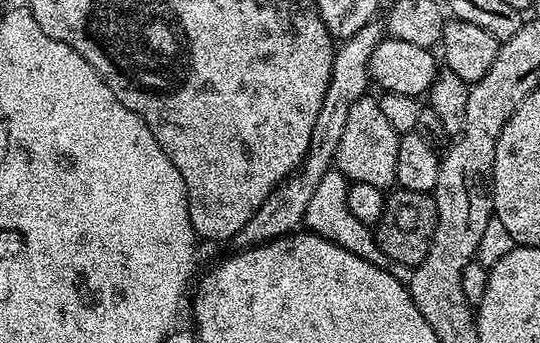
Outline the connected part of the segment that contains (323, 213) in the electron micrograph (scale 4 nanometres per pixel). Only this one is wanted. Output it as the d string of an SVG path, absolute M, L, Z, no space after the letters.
M337 170L326 172L324 178L320 178L320 182L316 185L312 199L308 201L308 210L304 210L302 224L320 238L348 250L348 254L356 254L356 258L364 258L364 262L372 262L372 266L386 268L388 274L392 274L392 278L396 278L396 282L409 286L414 273L413 267L388 258L388 254L384 254L384 250L380 250L380 246L374 241L371 225L360 222L360 218L353 217L352 212L348 210L348 188L348 181L344 173Z

